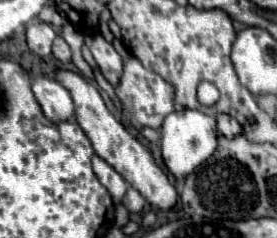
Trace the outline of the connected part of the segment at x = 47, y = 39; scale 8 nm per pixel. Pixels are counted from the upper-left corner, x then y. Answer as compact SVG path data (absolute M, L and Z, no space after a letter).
M35 20L27 26L27 44L37 56L45 58L51 54L51 44L53 44L55 36L57 36L55 28L47 22Z

